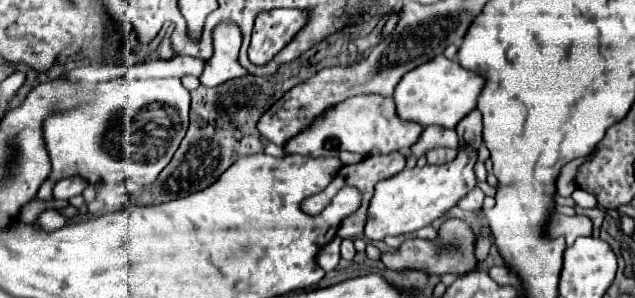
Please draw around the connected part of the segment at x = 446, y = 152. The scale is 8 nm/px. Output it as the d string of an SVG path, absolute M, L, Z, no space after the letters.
M435 148L427 152L427 164L447 164L457 156L457 150L451 148Z

